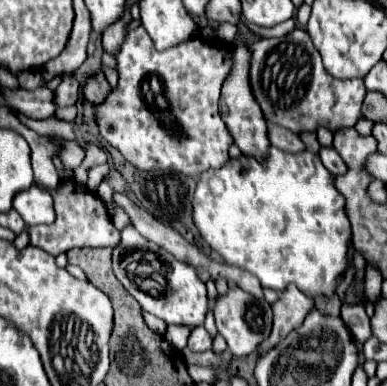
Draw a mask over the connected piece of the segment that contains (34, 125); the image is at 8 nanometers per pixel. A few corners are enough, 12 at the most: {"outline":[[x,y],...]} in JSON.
{"outline":[[16,114],[22,124],[38,134],[54,134],[68,138],[77,145],[70,122],[54,116],[34,120]]}

